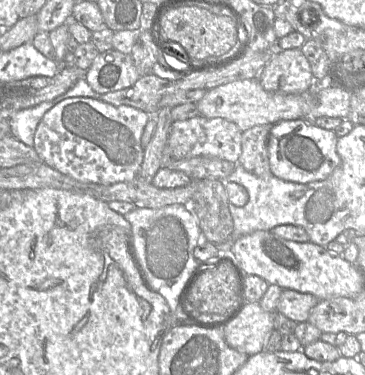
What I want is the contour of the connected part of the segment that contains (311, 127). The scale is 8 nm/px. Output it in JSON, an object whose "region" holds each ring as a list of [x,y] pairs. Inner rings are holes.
{"region":[[[305,118],[277,122],[272,125],[267,141],[272,175],[302,184],[326,179],[341,162],[336,150],[337,139],[334,131],[320,128]]]}

